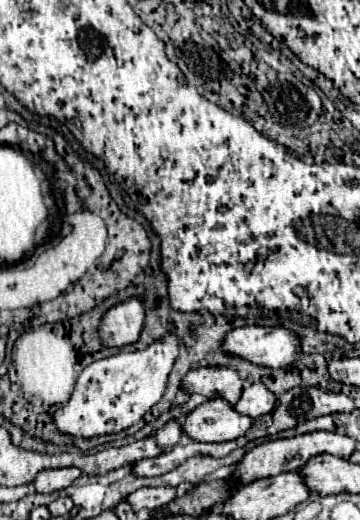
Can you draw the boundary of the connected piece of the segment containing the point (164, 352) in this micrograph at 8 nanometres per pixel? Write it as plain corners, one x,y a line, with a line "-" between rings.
167,335
143,351
119,353
91,363
79,375
69,403
51,415
55,427
65,435
81,439
111,435
131,427
163,397
165,383
177,355
179,339
175,335

